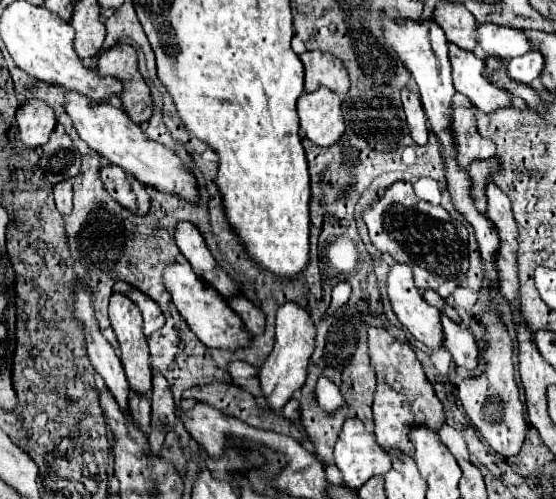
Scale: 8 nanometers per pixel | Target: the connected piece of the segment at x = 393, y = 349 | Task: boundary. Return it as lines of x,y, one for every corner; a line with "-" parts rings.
368,328
368,356
376,374
376,392
372,402
374,412
374,434
380,446
398,448
404,454
410,452
408,432
412,426
426,426
432,432
438,432
446,422
444,406
434,394
432,384
428,382
422,364
418,362
412,346
398,340
384,328

